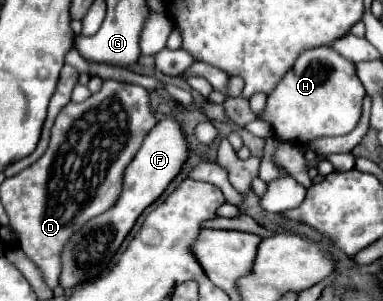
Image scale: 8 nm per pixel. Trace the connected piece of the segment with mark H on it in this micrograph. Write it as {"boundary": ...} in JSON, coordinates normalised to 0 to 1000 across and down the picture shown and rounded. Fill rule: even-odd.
{"boundary":[[[867,159],[799,166],[768,213],[768,226],[736,259],[695,339],[684,399],[700,399],[715,439],[747,472],[804,478],[841,452],[898,452],[914,445],[940,385],[945,332],[956,306],[930,252],[930,213],[872,173]]]}

